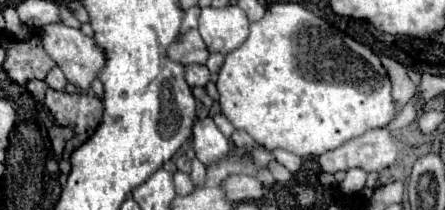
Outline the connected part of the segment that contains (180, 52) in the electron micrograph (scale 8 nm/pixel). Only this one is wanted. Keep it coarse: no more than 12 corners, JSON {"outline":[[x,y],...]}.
{"outline":[[188,30],[168,48],[184,64],[206,64],[210,56],[198,30]]}

